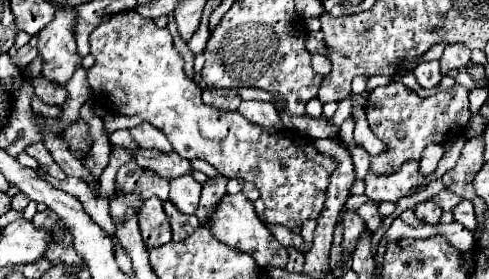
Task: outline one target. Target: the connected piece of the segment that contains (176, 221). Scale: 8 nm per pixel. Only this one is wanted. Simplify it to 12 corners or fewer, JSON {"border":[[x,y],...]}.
{"border":[[167,200],[169,216],[175,242],[185,240],[199,228],[195,214],[179,212]]}

